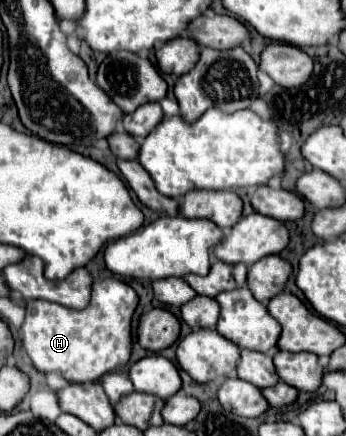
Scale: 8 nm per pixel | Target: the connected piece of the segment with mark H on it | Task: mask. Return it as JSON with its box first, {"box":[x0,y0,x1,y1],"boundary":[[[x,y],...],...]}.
{"box":[21,278,137,384],"boundary":[[[113,278],[93,284],[91,304],[85,310],[71,310],[47,300],[31,300],[27,302],[27,316],[21,326],[23,348],[41,372],[59,370],[65,380],[75,384],[97,382],[103,374],[129,362],[131,322],[137,304],[135,290]]]}

